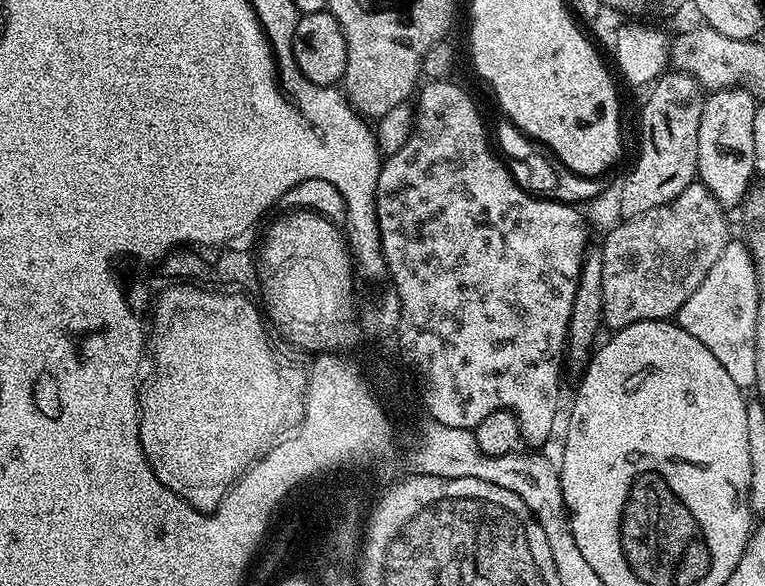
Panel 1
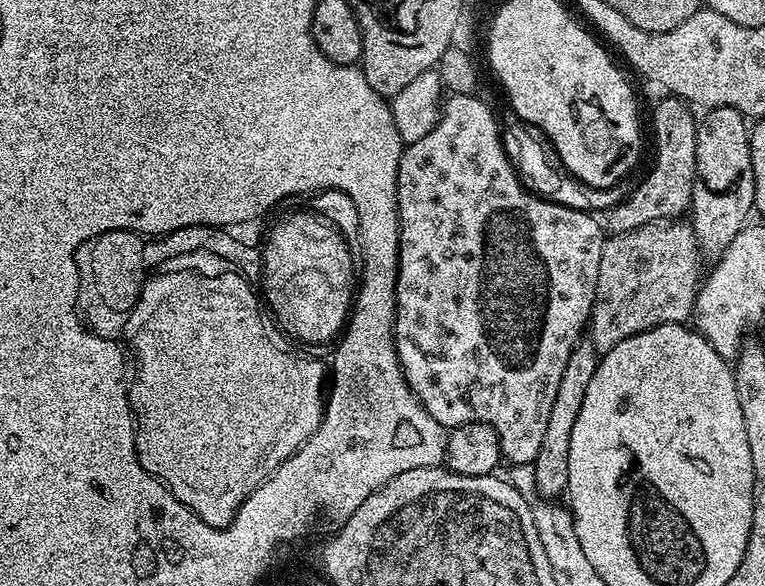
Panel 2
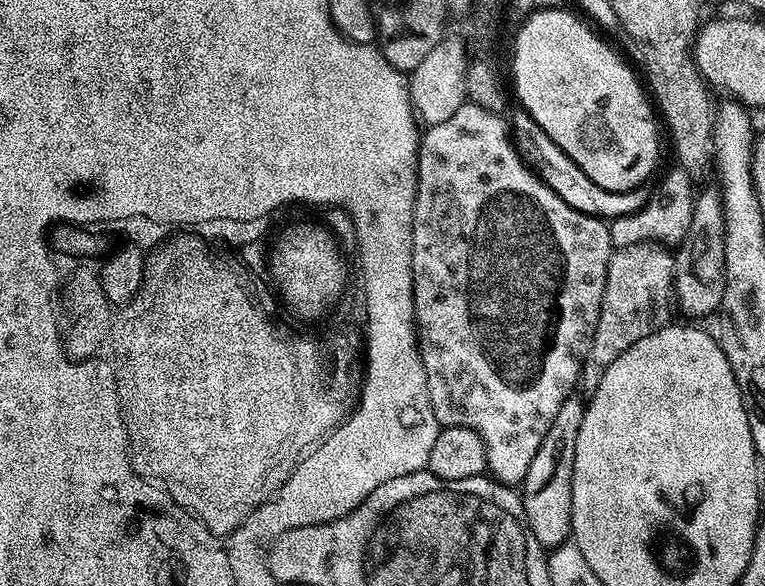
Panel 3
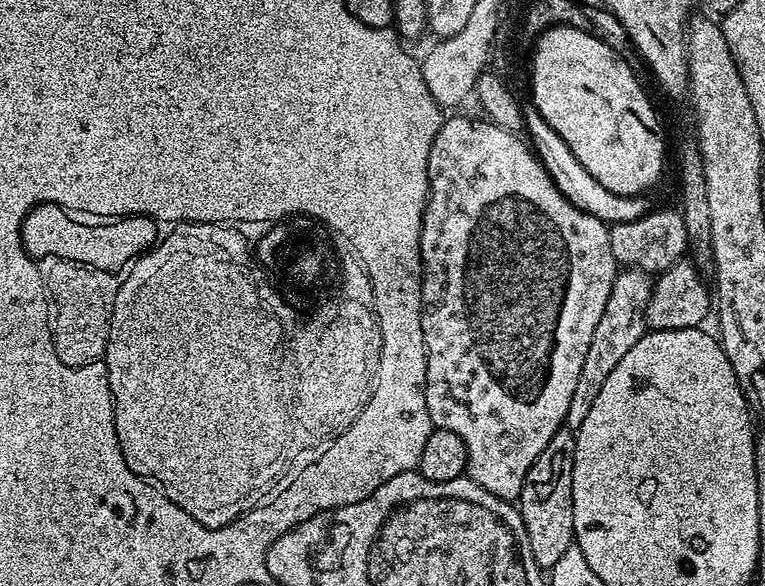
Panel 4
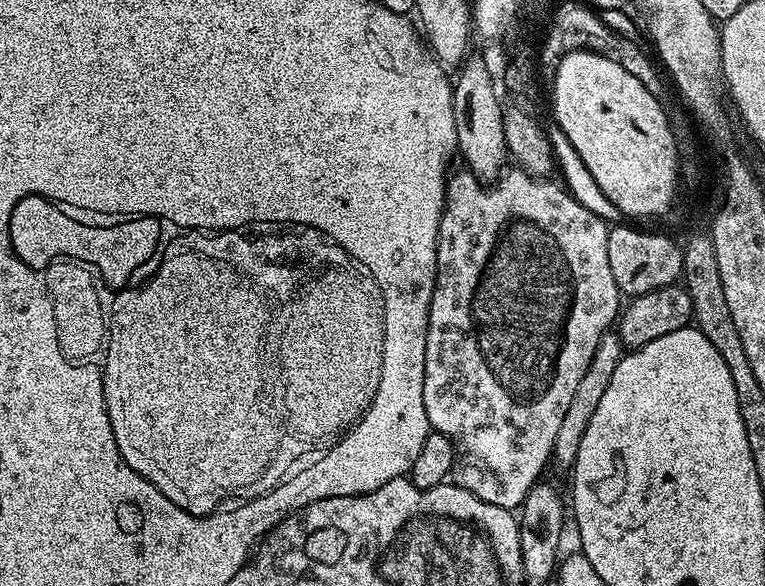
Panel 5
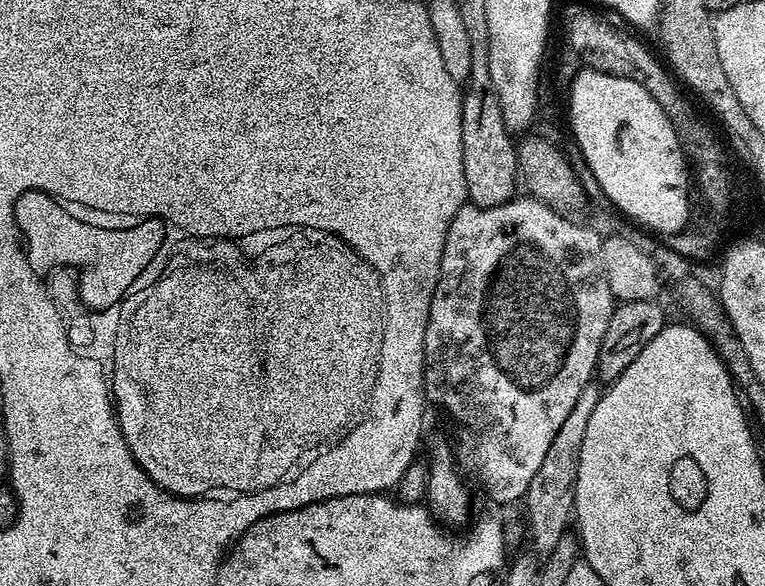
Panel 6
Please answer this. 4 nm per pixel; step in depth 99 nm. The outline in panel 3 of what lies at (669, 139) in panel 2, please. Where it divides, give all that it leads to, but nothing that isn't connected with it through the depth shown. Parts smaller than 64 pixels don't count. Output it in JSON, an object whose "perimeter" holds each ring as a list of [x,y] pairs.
{"perimeter":[[[679,166],[664,176],[664,181],[649,195],[648,201],[634,214],[615,217],[608,224],[608,233],[612,239],[613,249],[634,246],[638,242],[651,240],[665,246],[678,246],[684,240],[686,230],[692,217],[694,199],[694,180]]]}

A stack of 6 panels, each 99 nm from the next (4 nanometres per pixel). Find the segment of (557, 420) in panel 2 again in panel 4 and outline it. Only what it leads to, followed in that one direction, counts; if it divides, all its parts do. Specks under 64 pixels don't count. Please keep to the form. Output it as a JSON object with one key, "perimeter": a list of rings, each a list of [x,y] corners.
{"perimeter":[[[567,427],[556,431],[554,438],[546,442],[546,450],[538,454],[534,466],[526,474],[526,482],[518,497],[520,517],[526,526],[526,538],[530,542],[530,554],[542,570],[551,570],[554,562],[574,547],[574,506],[572,505],[572,467],[576,437]]]}

